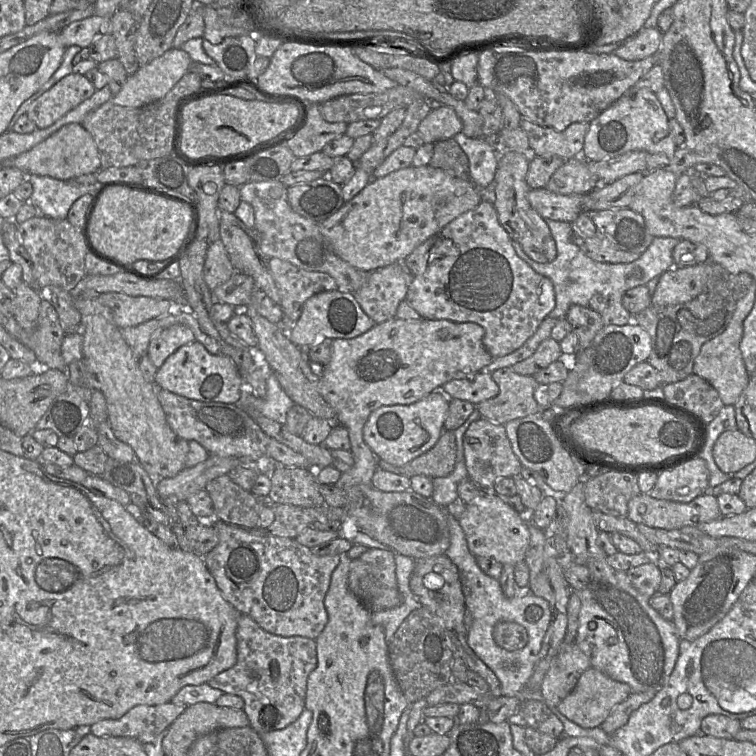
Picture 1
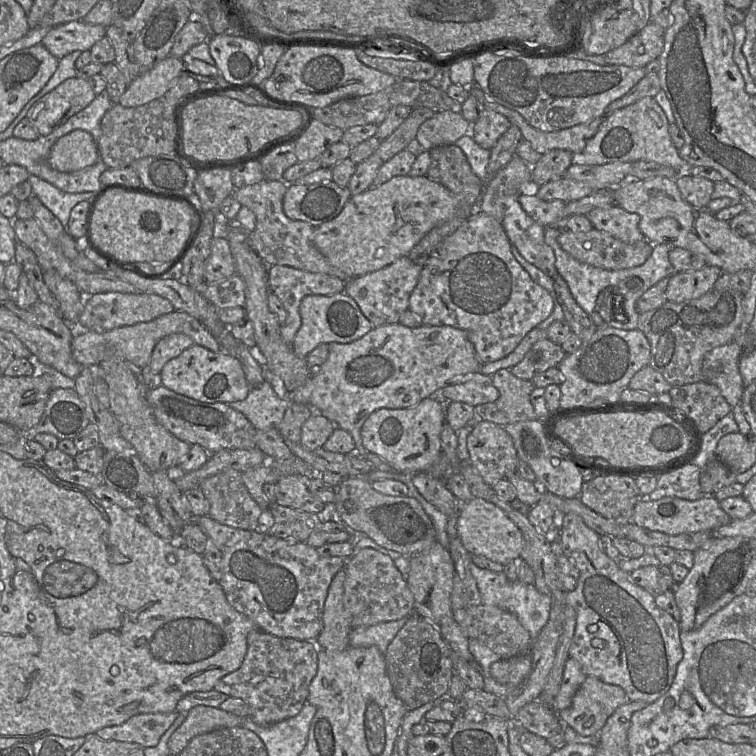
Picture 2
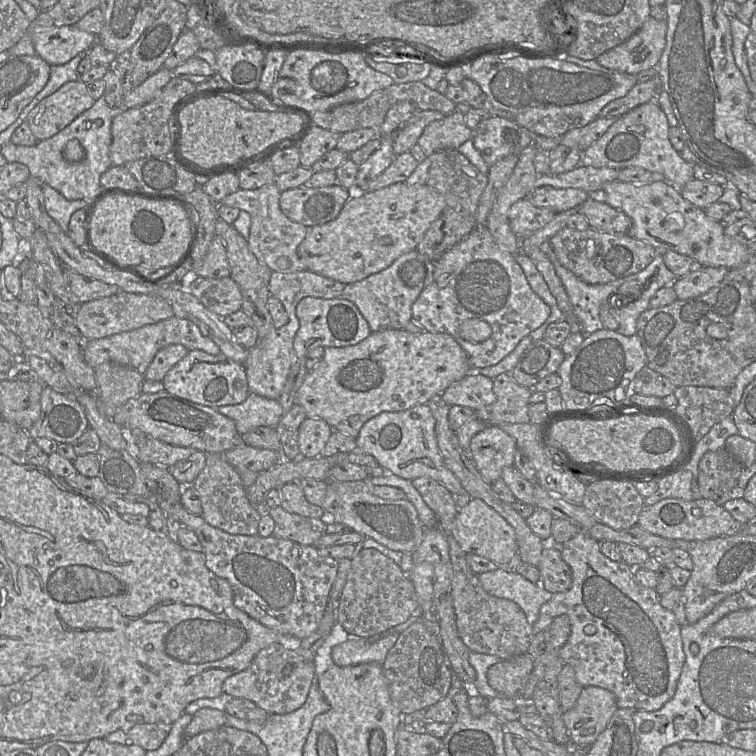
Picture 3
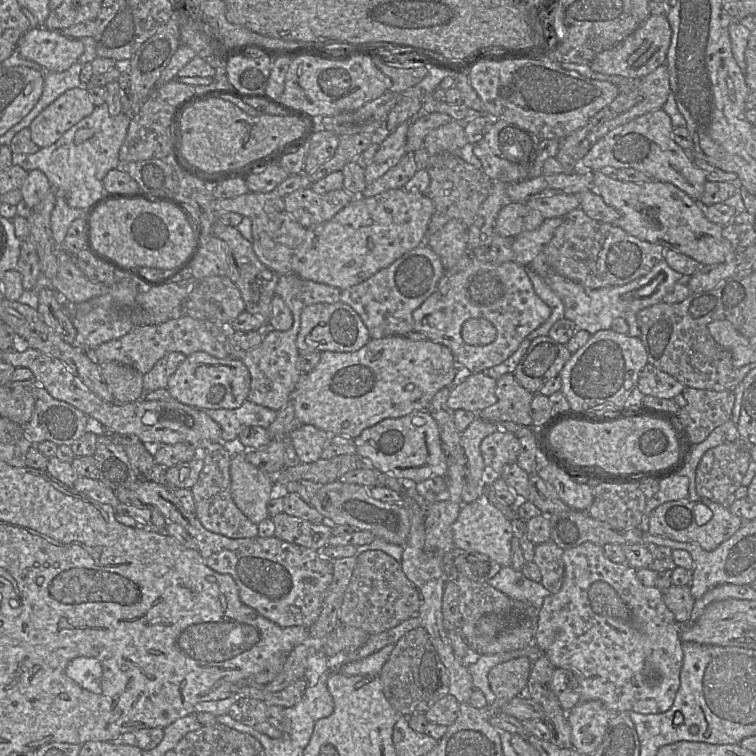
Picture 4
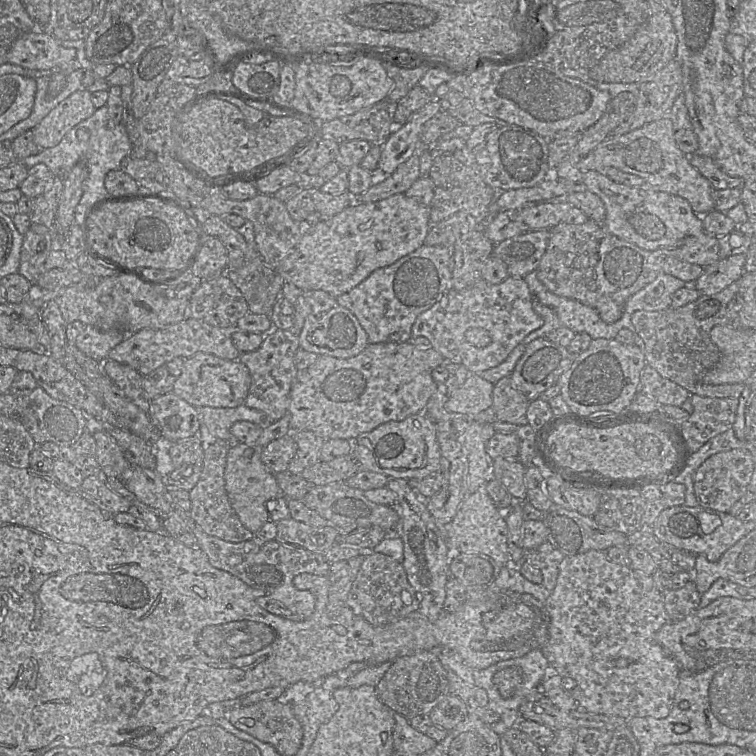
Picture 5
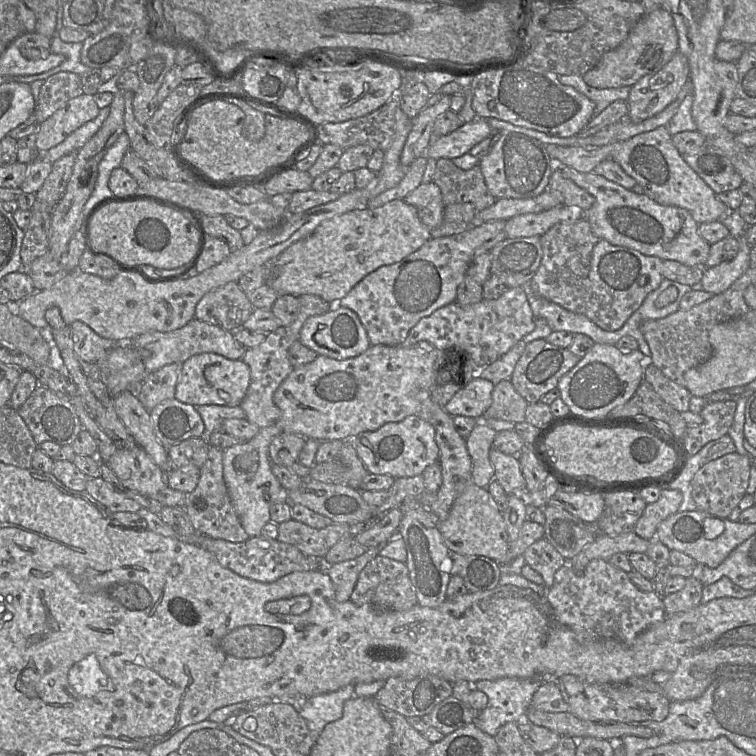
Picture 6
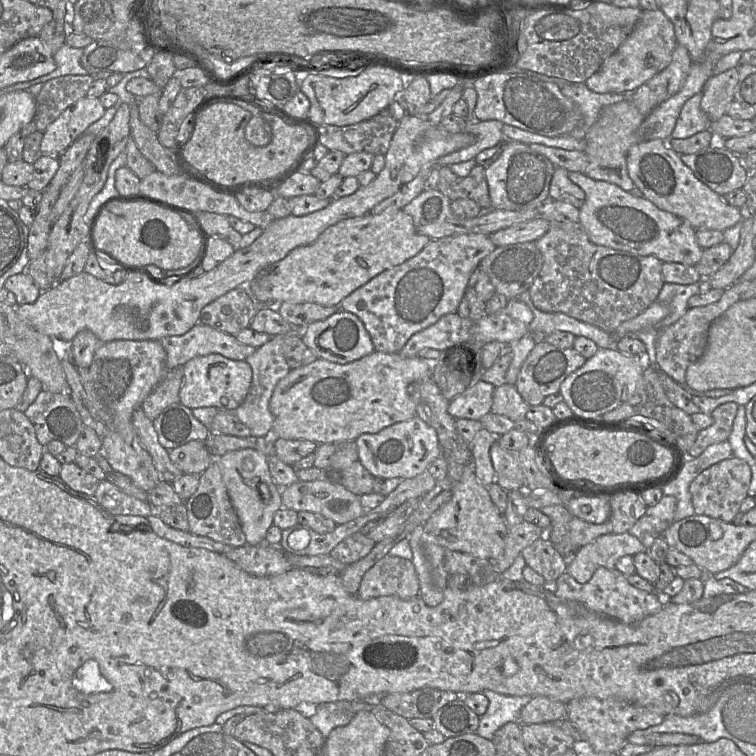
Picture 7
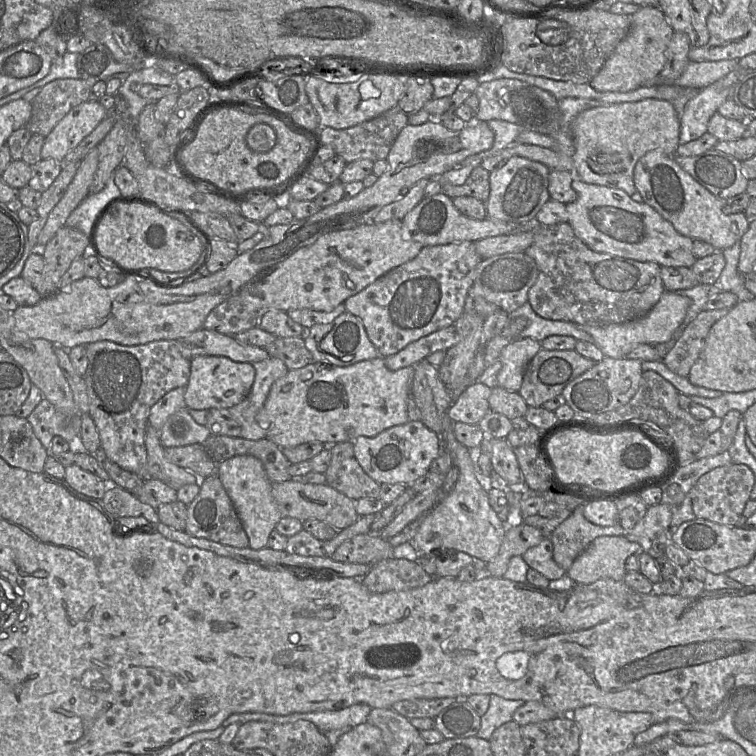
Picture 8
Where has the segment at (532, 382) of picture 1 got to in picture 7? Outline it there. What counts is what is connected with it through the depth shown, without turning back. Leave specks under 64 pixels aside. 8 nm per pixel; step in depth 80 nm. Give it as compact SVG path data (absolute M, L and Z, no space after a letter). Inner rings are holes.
M504 383L494 389L491 412L503 415L513 422L526 419L528 405L518 393L515 385Z

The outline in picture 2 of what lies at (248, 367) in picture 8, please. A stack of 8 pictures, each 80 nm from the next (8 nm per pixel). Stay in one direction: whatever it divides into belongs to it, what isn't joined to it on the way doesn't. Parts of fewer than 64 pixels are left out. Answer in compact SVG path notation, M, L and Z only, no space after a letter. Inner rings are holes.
M193 344L180 355L169 360L161 373L165 388L204 403L230 403L244 400L251 389L239 361L225 352L212 352Z

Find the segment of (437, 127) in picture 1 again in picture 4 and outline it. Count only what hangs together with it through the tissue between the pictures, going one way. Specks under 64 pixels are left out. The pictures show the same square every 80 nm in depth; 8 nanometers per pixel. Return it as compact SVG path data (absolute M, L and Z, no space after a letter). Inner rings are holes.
M452 120L430 131L423 143L423 148L429 155L453 152L468 143L463 122Z

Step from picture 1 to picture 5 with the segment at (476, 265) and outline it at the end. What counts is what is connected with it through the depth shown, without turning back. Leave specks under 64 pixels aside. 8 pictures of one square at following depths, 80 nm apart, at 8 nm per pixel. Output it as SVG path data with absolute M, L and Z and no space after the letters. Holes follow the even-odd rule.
M509 274L500 280L476 279L465 287L442 291L416 314L410 335L427 338L428 343L442 354L442 368L447 367L448 358L456 358L463 362L469 373L481 373L502 362L529 333L543 325L544 319L537 311L526 278ZM475 324L481 324L491 332L491 342L486 346L473 345L465 339L465 331Z

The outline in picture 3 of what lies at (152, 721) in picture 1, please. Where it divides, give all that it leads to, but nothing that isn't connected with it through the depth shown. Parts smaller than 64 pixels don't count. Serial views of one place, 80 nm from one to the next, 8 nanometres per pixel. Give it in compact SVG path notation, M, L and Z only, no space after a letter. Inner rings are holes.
M142 723L133 726L127 731L116 730L104 739L114 744L136 744L145 751L158 749L171 730L172 724Z

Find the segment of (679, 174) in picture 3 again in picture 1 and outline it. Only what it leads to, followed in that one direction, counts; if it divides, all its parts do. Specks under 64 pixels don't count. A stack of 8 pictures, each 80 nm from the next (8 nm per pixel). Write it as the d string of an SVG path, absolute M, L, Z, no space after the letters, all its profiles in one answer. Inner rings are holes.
M648 88L627 91L589 125L581 154L588 161L598 162L637 150L673 157L677 149L669 119L656 93Z

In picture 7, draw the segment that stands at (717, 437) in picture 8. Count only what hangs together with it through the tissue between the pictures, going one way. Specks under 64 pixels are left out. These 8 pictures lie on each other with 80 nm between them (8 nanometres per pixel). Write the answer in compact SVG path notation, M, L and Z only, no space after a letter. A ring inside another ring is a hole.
M727 402L716 407L711 413L712 424L698 432L693 446L686 454L687 459L698 457L712 444L726 441L731 433L737 411L738 404L735 402Z

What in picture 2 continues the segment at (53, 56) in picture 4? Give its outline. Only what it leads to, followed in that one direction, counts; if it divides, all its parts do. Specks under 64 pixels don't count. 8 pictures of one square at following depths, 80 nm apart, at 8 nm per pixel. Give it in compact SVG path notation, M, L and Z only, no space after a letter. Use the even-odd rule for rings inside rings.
M83 20L72 21L51 28L41 44L60 60L73 51L90 51L95 43L106 37L106 29Z

